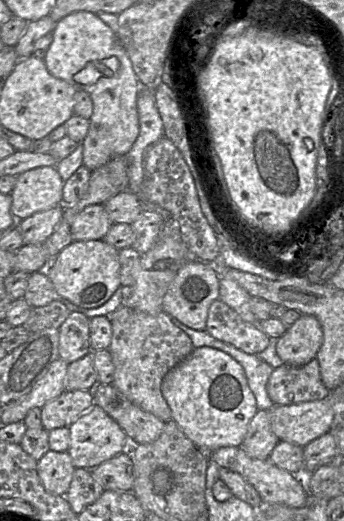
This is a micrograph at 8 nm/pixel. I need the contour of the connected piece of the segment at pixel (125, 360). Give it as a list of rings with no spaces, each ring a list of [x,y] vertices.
[[[123,304],[110,316],[110,322],[112,340],[108,350],[115,367],[112,385],[142,410],[168,422],[172,414],[161,392],[162,382],[175,366],[192,353],[191,339],[163,311],[148,314]]]

